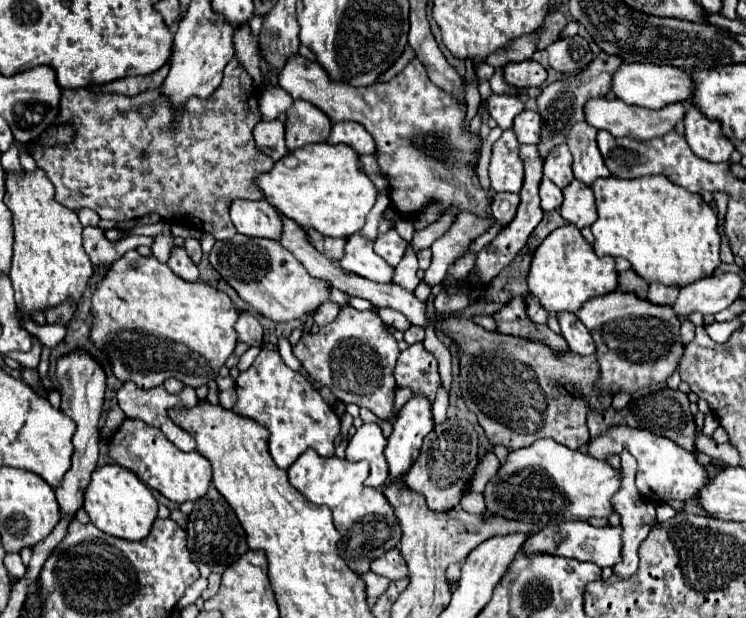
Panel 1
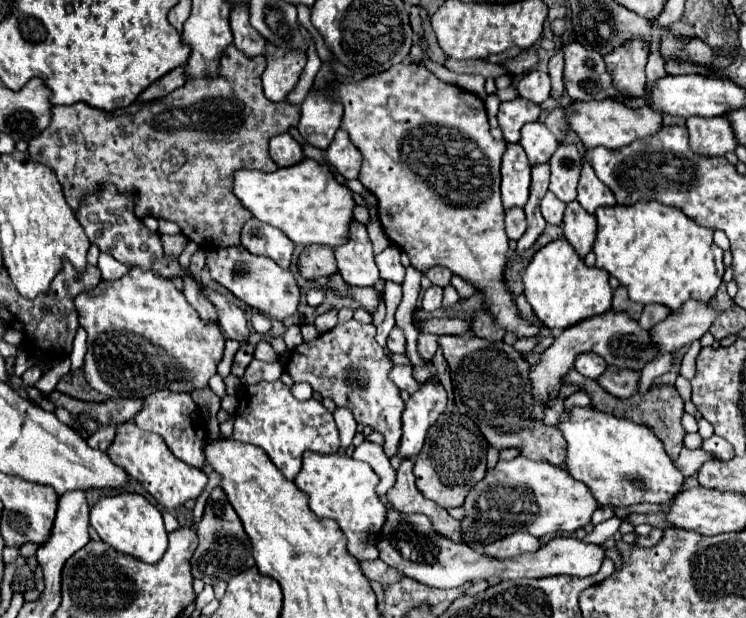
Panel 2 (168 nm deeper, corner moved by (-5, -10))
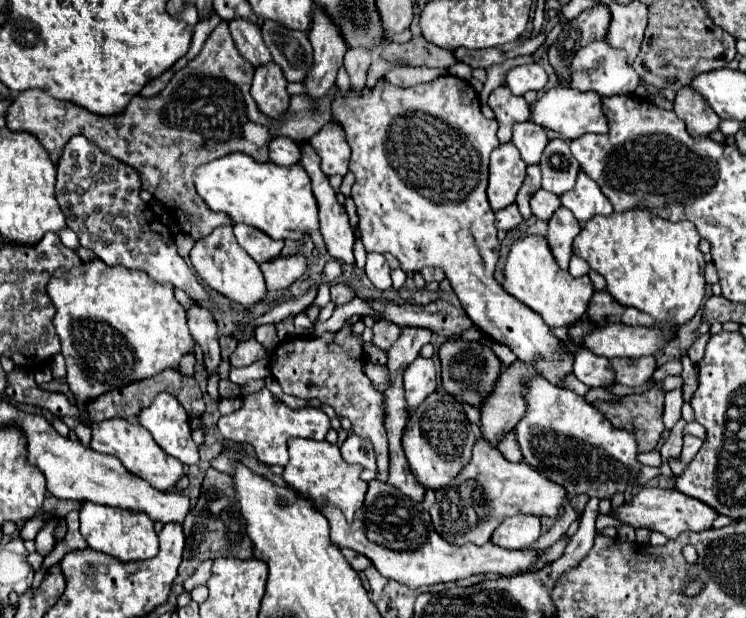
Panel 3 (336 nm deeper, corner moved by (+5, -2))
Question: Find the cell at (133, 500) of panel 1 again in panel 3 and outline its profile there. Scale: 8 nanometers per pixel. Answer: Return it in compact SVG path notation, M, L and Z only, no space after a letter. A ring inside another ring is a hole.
M84 502L80 510L80 532L90 548L106 552L122 562L148 560L158 554L158 536L154 532L154 522L144 512L130 512L124 508L106 508L100 504Z

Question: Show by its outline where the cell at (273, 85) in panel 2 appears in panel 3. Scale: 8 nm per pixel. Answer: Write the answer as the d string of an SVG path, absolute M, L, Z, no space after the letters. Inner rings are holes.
M274 60L270 64L262 64L262 68L256 68L252 98L266 116L278 118L288 110L290 94L286 92L286 84L288 82L282 76L282 68L278 68Z

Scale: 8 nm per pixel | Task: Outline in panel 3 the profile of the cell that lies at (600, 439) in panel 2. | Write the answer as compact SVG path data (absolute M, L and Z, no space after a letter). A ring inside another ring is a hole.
M546 378L530 380L528 386L528 410L514 428L526 464L562 484L570 498L588 494L602 500L626 492L628 486L638 486L642 464L638 462L638 440L634 440L632 432L614 428L582 396L568 388L558 388Z

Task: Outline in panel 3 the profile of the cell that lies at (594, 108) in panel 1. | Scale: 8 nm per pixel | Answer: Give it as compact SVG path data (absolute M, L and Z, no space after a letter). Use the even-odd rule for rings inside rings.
M566 86L550 88L532 108L532 122L550 128L558 132L564 140L574 140L576 136L594 132L594 134L606 134L608 132L608 120L602 108L602 96L598 92L580 92Z

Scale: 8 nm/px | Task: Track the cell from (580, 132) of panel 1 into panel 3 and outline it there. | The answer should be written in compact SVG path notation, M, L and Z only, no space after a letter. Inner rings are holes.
M582 170L578 174L576 186L560 198L562 206L572 210L580 224L586 224L596 214L612 214L612 204L606 200L606 196L602 196L598 184L594 184L594 180L590 180L590 176L586 176Z

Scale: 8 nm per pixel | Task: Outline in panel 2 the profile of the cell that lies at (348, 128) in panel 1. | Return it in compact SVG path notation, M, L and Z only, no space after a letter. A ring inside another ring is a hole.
M338 130L334 140L330 142L328 150L326 150L326 156L328 156L328 162L346 178L346 180L352 180L352 178L358 178L358 172L360 172L360 166L362 166L362 156L360 152L356 150L356 146L350 142L348 138L348 132L344 130Z

